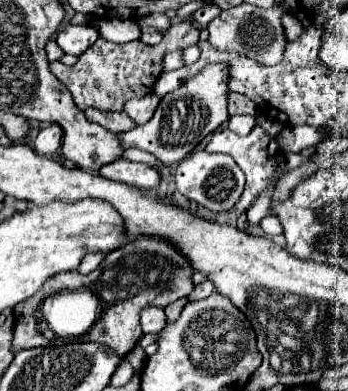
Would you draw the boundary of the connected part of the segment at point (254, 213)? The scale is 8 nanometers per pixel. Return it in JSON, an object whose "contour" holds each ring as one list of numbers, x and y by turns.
{"contour":[[270,187,270,189,268,189,260,199,256,199,254,205,246,211,246,215,248,215,248,223,250,223,250,225,258,225,258,223,262,221,262,217,268,215,268,207,270,207,272,191,274,191,274,187]]}

